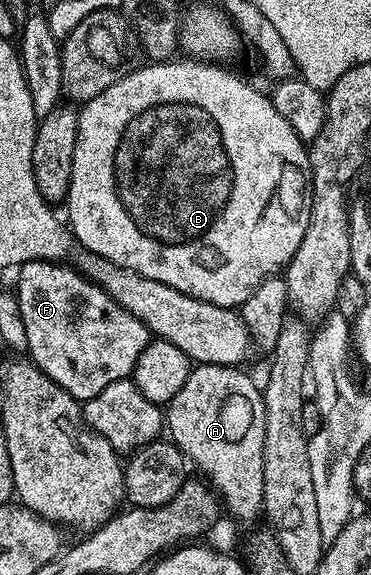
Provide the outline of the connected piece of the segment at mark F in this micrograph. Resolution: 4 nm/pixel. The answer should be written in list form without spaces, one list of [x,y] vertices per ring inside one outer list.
[[[33,260],[27,264],[21,265],[17,269],[18,285],[16,291],[18,294],[18,301],[20,302],[20,314],[24,314],[24,330],[28,334],[28,342],[25,346],[25,351],[28,353],[29,359],[37,364],[39,370],[44,374],[48,374],[48,378],[52,378],[59,384],[59,386],[68,394],[72,394],[74,399],[79,402],[85,402],[96,398],[96,394],[100,394],[100,390],[104,390],[104,386],[112,386],[112,382],[117,380],[127,379],[133,373],[136,362],[140,358],[140,354],[144,349],[150,345],[152,333],[146,324],[120,305],[109,296],[105,289],[99,284],[95,284],[93,280],[87,278],[81,271],[75,270],[73,272],[70,268],[65,268],[65,263],[51,262],[49,260]]]

